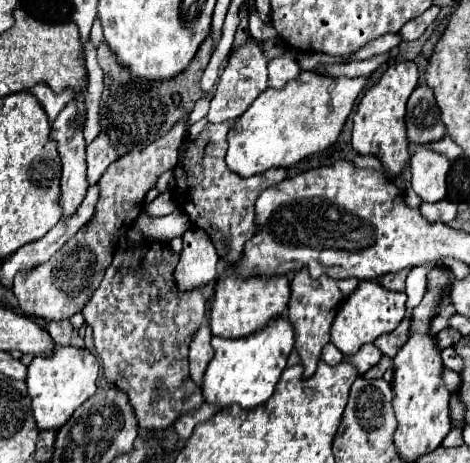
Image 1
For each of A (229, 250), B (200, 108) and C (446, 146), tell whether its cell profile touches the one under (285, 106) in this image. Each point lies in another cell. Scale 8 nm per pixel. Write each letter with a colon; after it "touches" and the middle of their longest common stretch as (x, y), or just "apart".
A: touches (237, 172)
B: apart
C: apart

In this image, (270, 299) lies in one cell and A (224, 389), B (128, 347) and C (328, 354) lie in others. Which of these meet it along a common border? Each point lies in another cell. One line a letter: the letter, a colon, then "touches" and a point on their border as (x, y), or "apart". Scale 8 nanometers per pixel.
A: touches (248, 334)
B: touches (207, 310)
C: apart

